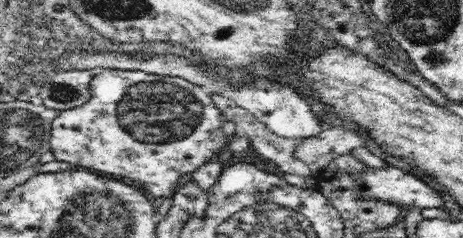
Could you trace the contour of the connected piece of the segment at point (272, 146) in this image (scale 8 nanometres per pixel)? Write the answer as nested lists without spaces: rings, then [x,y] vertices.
[[[211,92],[210,96],[221,114],[225,115],[225,119],[235,123],[238,134],[248,137],[253,153],[269,159],[278,165],[282,172],[303,176],[310,183],[308,178],[313,175],[309,166],[292,154],[302,139],[279,137],[250,111],[235,104],[233,99],[215,92]]]

